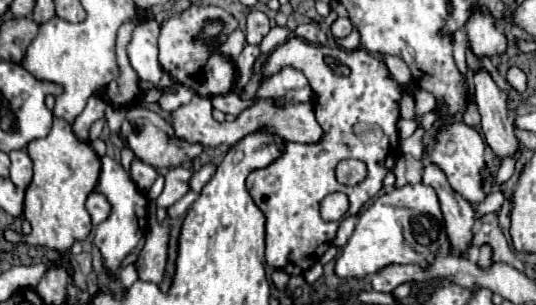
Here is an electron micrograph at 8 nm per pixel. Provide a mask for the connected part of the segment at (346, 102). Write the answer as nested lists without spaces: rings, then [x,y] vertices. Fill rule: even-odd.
[[[291,37],[269,53],[263,65],[263,79],[279,73],[283,67],[293,67],[307,77],[315,93],[313,109],[317,123],[323,129],[323,137],[311,145],[287,141],[281,159],[275,159],[265,169],[249,173],[247,191],[265,215],[267,265],[289,275],[301,275],[331,247],[339,227],[339,221],[323,221],[317,215],[317,203],[321,203],[327,193],[341,191],[349,197],[351,203],[347,217],[353,217],[369,199],[373,199],[373,195],[381,191],[383,177],[395,167],[395,157],[401,155],[397,133],[401,91],[385,63],[365,49],[331,49],[325,45],[311,45],[301,37]],[[325,55],[333,55],[345,63],[351,69],[349,77],[337,77],[325,63]],[[343,159],[363,161],[369,169],[365,181],[355,187],[337,183],[335,165]]]

